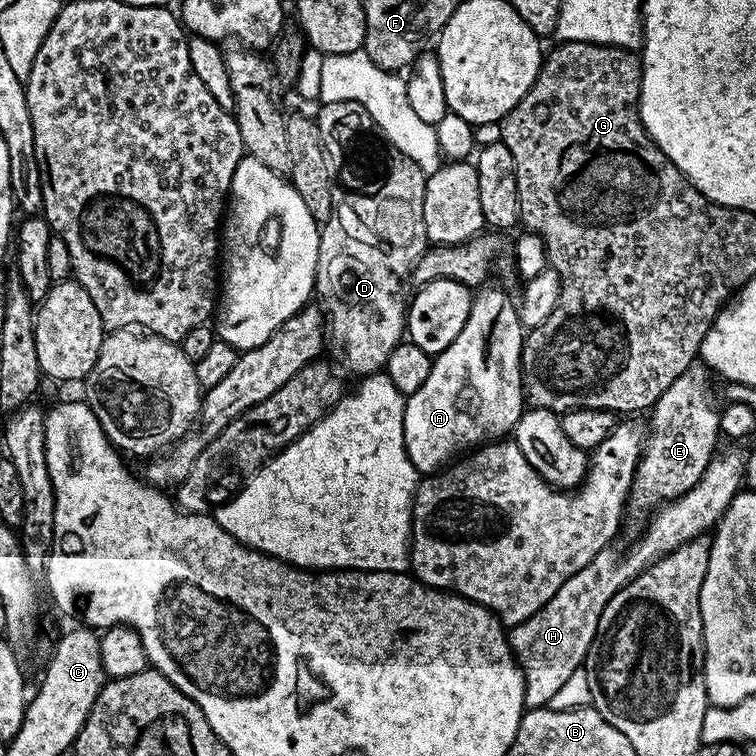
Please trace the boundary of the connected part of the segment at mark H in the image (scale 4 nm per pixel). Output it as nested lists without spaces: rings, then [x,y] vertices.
[[[724,452],[713,456],[710,466],[702,474],[702,478],[686,494],[671,501],[659,509],[647,521],[648,529],[644,537],[636,544],[636,549],[629,556],[615,552],[609,546],[589,562],[578,574],[571,576],[526,622],[515,625],[508,632],[508,642],[512,645],[512,655],[520,665],[524,675],[524,707],[542,708],[548,705],[550,698],[578,670],[588,657],[590,646],[594,642],[594,634],[598,630],[598,622],[602,618],[602,610],[638,573],[644,571],[649,564],[662,556],[673,552],[679,544],[697,539],[703,528],[715,529],[724,517],[724,511],[730,506],[736,493],[741,491],[744,480],[745,453]]]

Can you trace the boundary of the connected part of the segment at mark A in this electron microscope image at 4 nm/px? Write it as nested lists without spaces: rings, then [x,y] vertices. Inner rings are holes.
[[[481,287],[475,293],[470,318],[466,318],[466,326],[462,326],[458,338],[454,338],[446,350],[435,353],[430,378],[426,378],[422,387],[405,399],[404,441],[410,462],[416,467],[417,473],[431,474],[445,467],[457,454],[507,437],[526,410],[524,378],[520,370],[526,329],[520,322],[520,313],[514,300],[502,289],[488,287]]]

